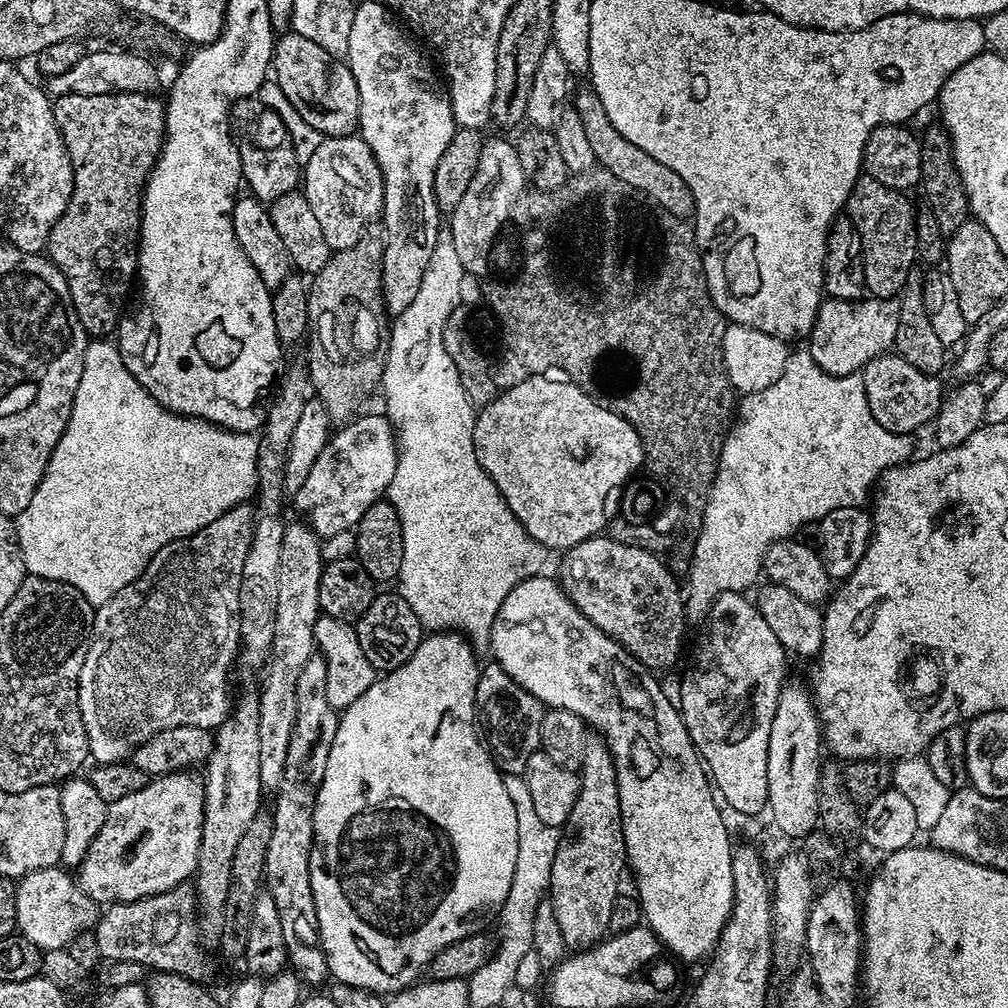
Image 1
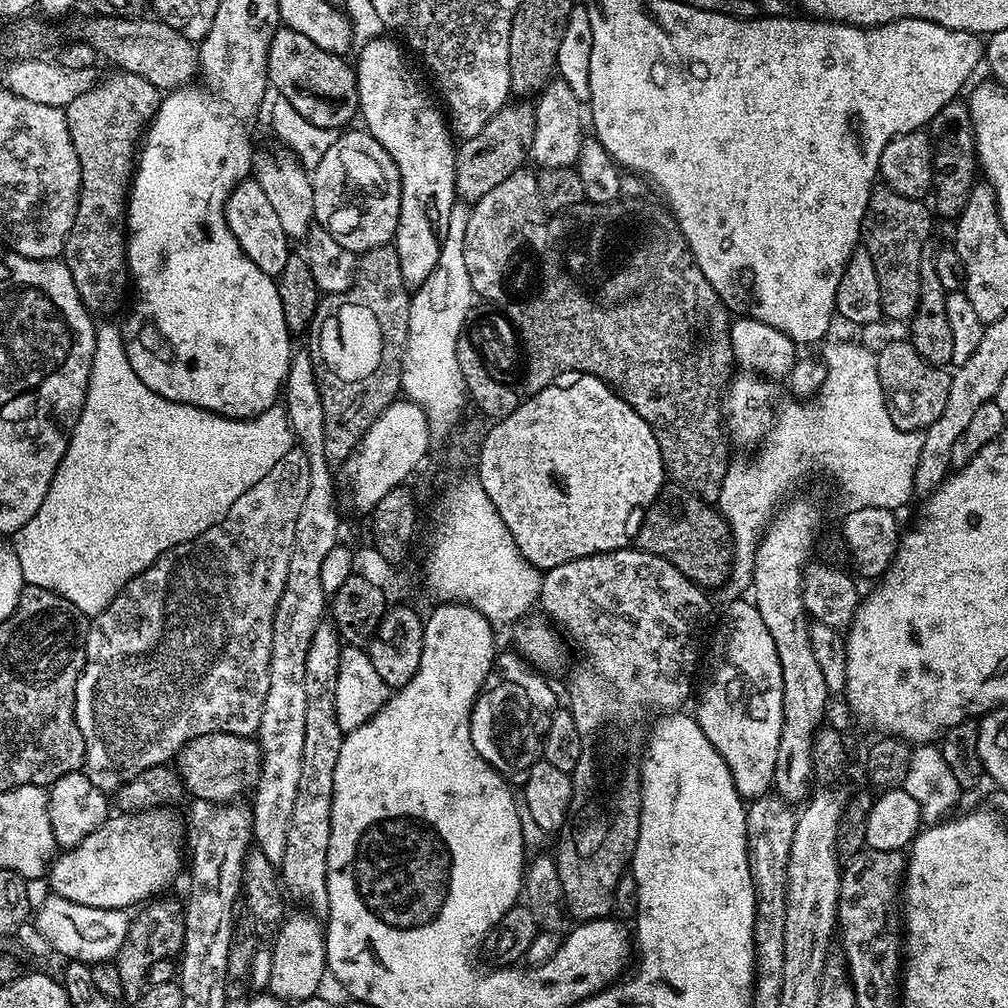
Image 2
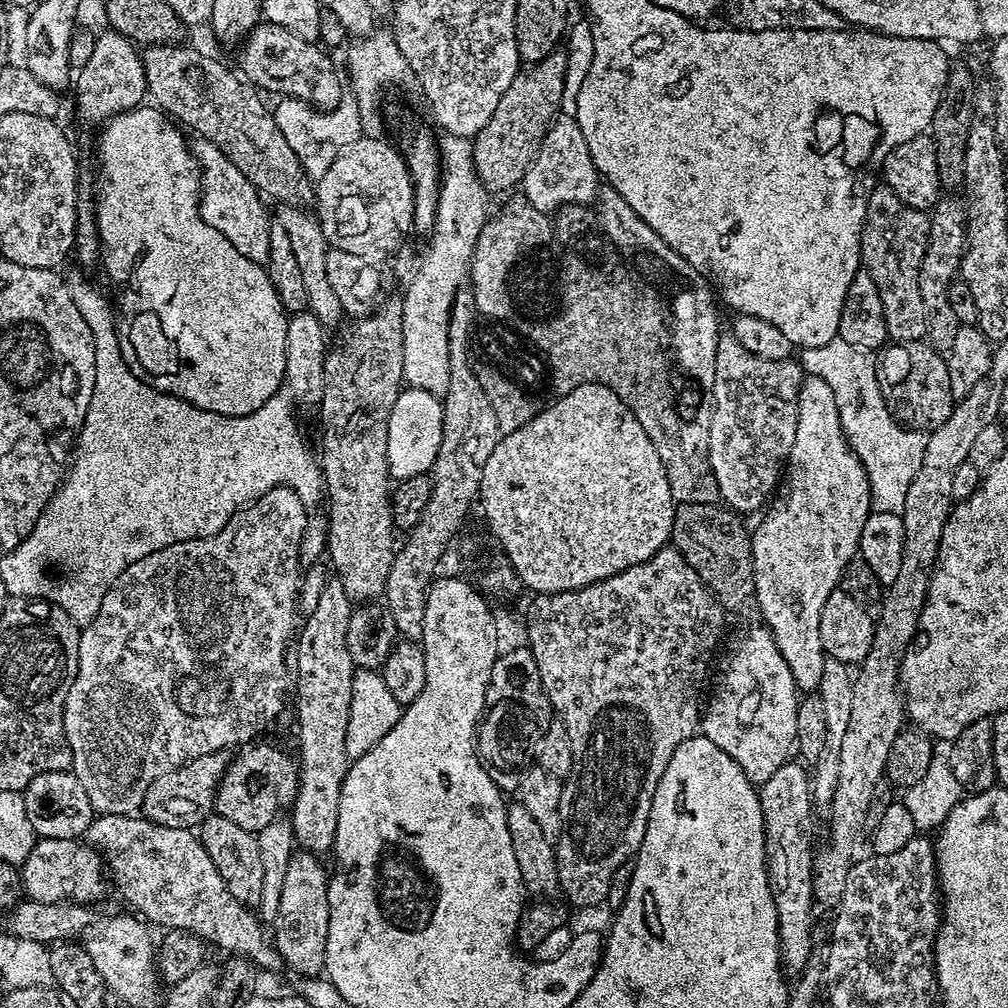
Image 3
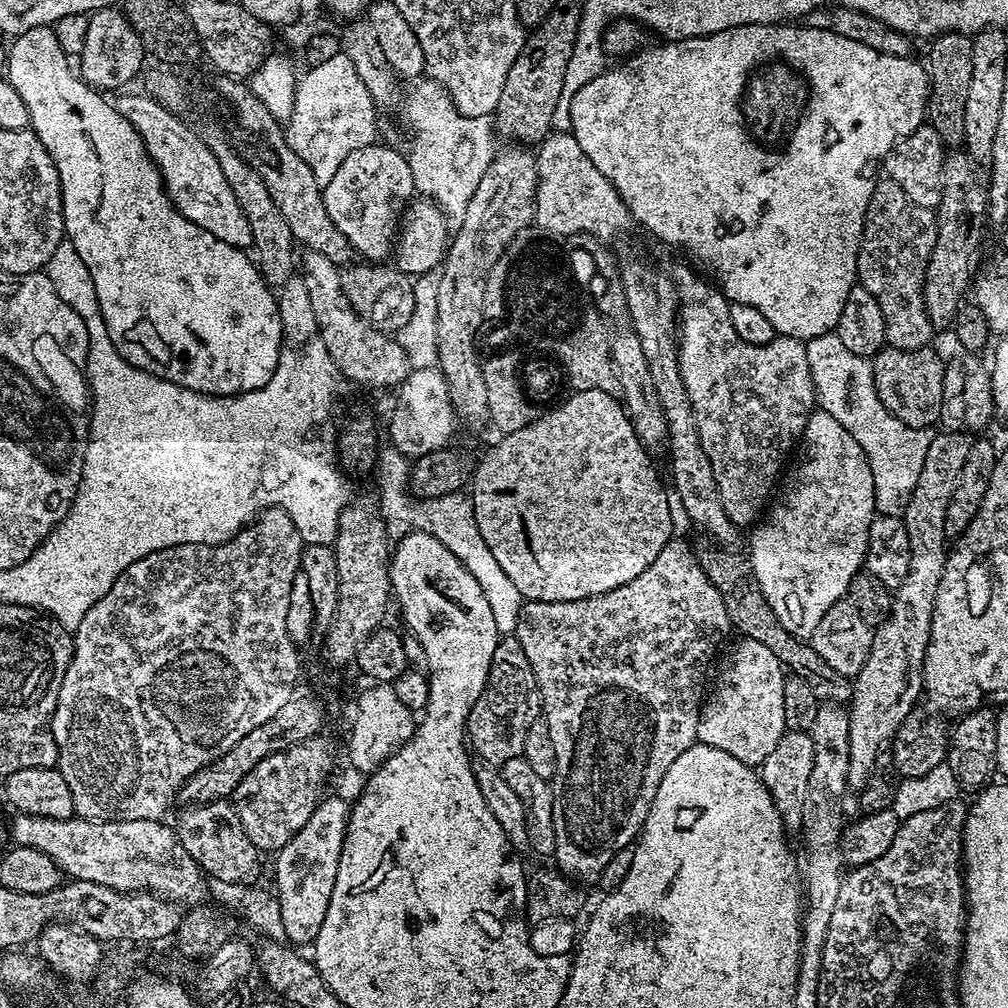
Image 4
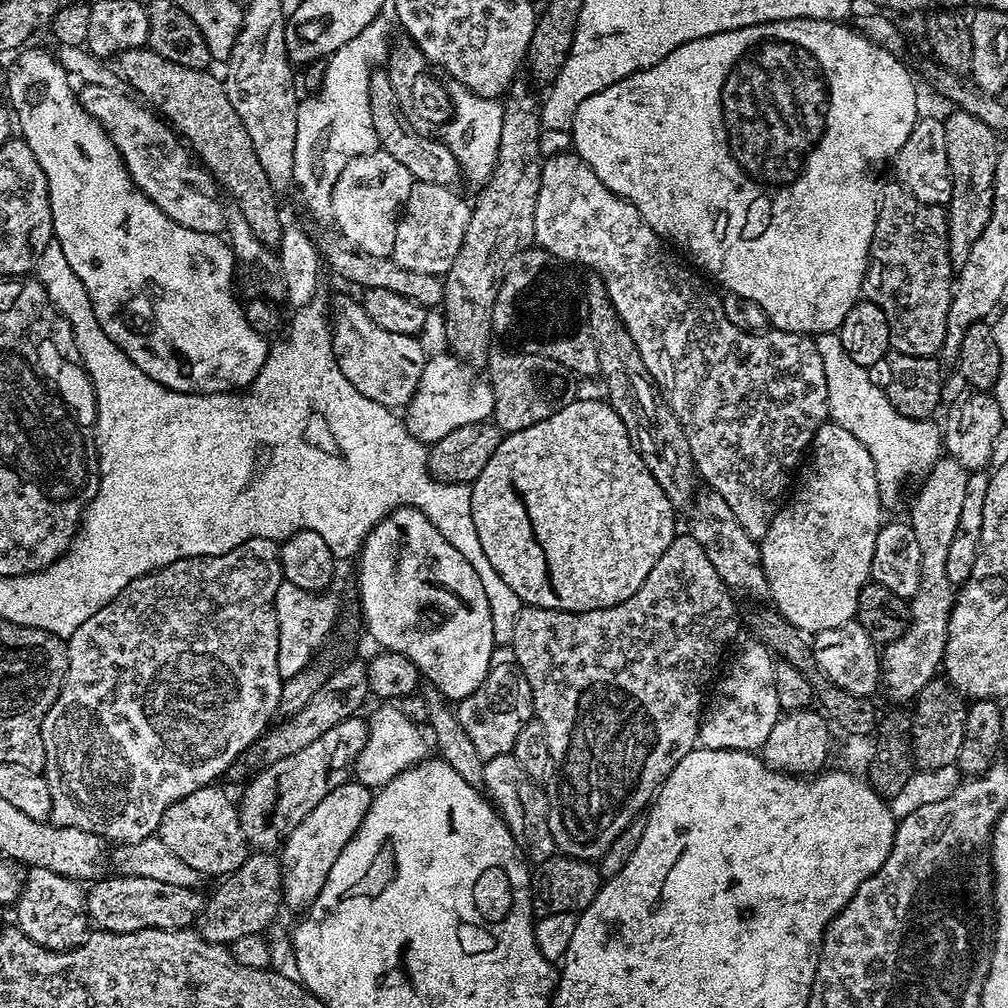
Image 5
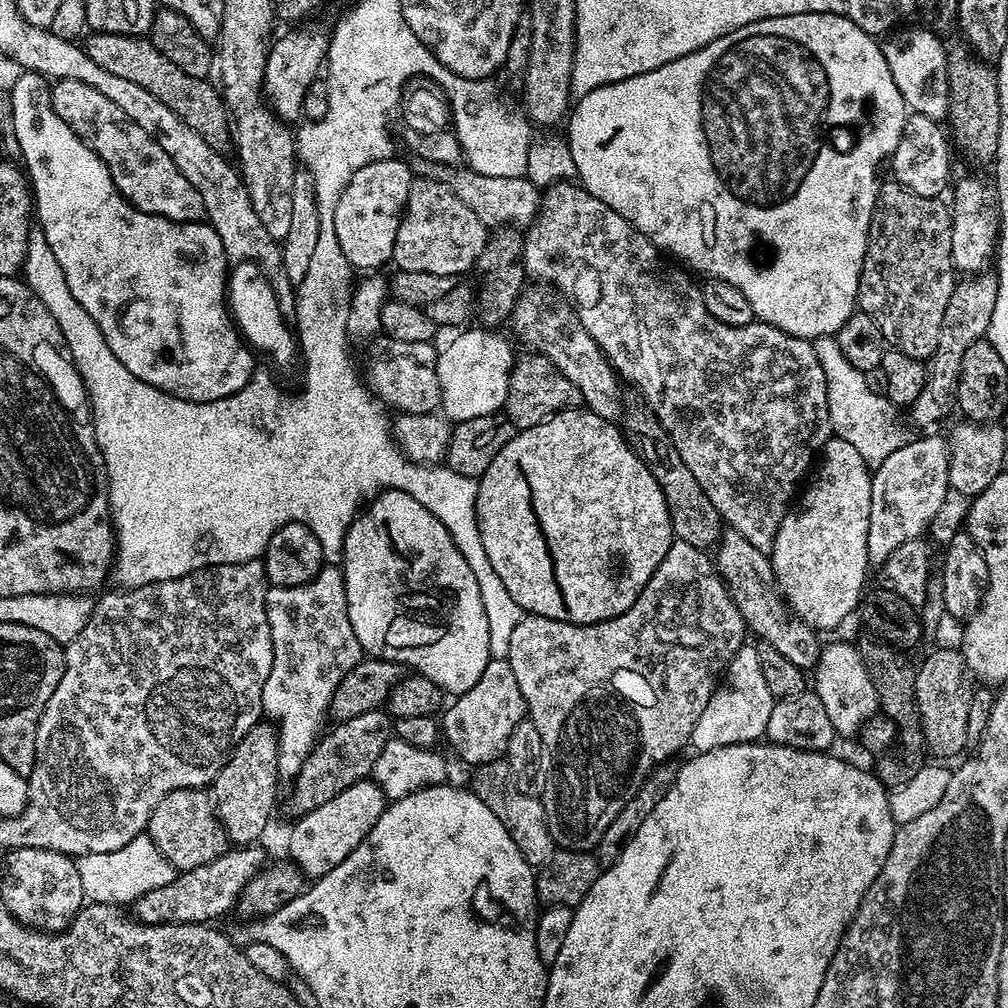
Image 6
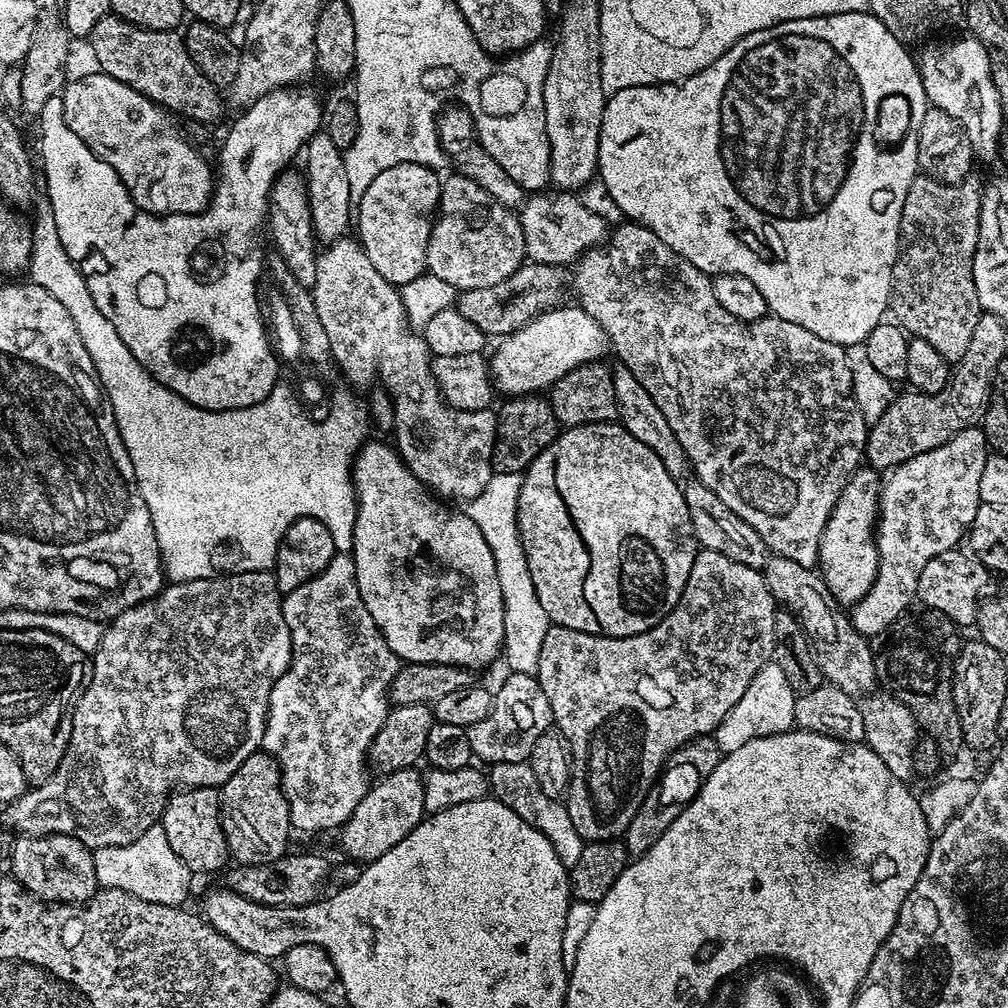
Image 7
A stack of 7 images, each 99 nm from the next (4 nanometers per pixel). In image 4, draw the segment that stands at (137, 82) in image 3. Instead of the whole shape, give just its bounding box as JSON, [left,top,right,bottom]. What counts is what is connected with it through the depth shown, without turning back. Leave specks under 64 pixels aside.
[78,7,146,90]

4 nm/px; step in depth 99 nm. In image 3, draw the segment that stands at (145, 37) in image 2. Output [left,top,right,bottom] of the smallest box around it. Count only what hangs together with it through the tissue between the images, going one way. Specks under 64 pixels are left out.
[143,42,314,206]

